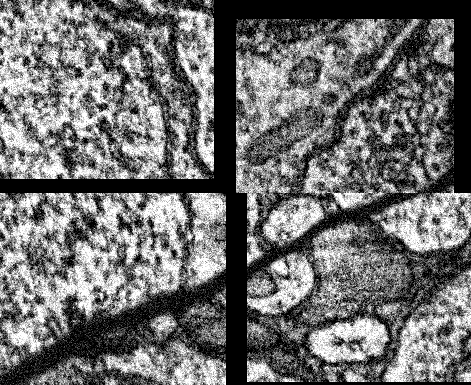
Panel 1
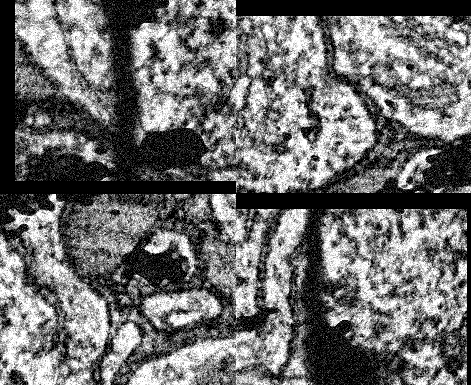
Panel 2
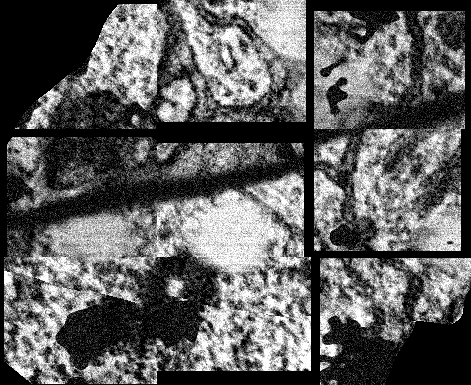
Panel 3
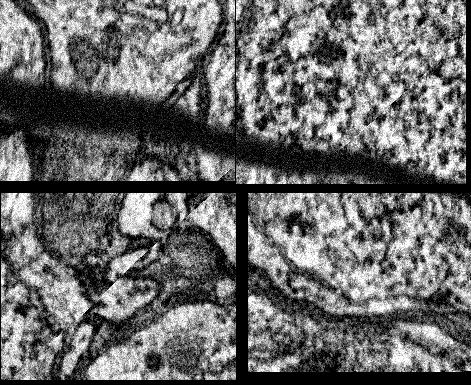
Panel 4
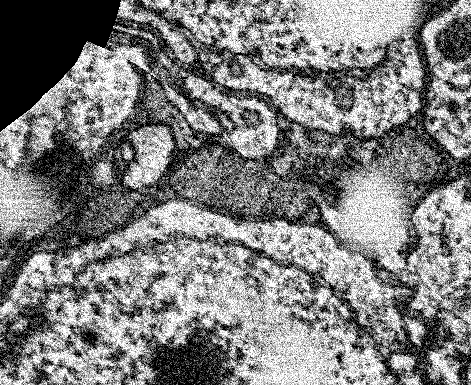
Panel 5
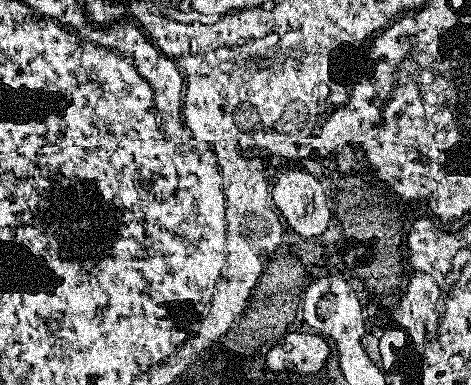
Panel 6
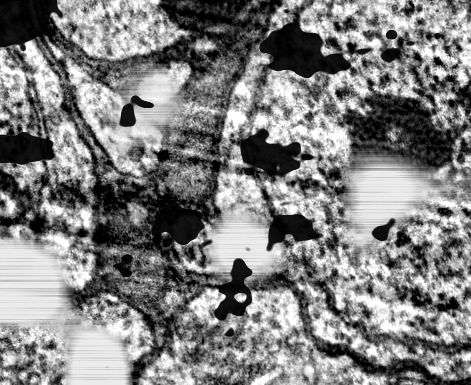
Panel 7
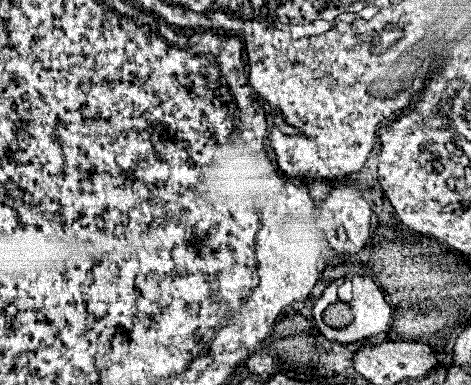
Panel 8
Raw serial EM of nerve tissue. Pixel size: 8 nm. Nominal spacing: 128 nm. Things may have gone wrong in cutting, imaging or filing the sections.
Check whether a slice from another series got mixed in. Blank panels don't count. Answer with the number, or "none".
none

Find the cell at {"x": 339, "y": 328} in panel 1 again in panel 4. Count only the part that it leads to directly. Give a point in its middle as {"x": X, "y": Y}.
{"x": 113, "y": 299}

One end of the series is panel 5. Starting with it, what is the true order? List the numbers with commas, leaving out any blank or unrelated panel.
5, 3, 7, 6, 2, 4, 8, 1

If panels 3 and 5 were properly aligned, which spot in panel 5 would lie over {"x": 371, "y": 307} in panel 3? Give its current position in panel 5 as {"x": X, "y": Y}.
{"x": 377, "y": 347}

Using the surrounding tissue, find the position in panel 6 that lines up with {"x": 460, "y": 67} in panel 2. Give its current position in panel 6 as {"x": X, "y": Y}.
{"x": 230, "y": 101}

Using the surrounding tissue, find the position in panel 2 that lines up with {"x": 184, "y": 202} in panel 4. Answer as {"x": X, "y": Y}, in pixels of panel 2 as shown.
{"x": 201, "y": 267}

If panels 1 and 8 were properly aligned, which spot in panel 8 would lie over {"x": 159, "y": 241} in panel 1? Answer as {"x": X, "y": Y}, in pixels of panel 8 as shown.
{"x": 226, "y": 245}

